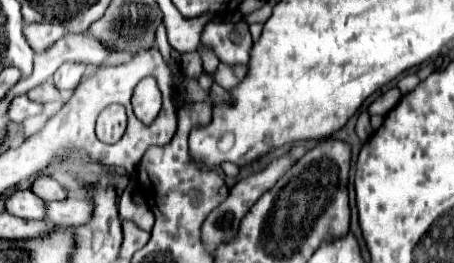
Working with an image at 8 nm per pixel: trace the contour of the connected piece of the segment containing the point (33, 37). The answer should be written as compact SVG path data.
M32 23L24 27L24 35L36 53L48 51L58 39L62 39L64 33L66 29L56 23Z

